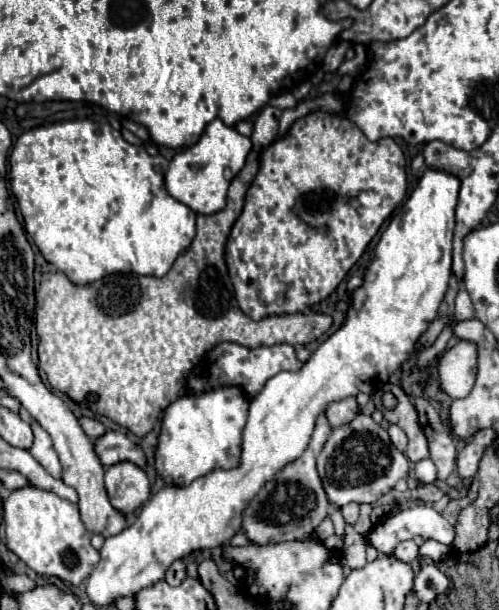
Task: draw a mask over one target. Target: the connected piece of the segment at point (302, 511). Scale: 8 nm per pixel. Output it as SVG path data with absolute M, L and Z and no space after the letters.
M321 414L303 456L287 464L273 480L269 480L255 496L255 500L247 506L243 514L243 528L251 542L273 544L273 542L287 542L287 540L305 540L309 538L309 534L313 534L319 522L329 514L329 500L327 494L323 492L323 484L315 468L315 458L321 452L323 444L327 442L329 432L331 426L325 414Z

